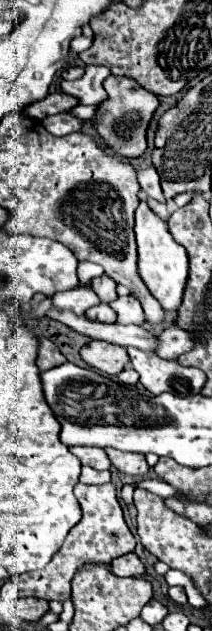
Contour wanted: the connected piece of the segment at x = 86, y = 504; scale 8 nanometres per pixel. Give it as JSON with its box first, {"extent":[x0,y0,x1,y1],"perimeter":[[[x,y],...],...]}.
{"extent":[19,484,135,602],"perimeter":[[[77,484],[75,496],[81,504],[83,518],[79,524],[75,524],[61,550],[53,556],[53,560],[43,568],[35,572],[25,572],[19,576],[19,588],[21,596],[35,596],[45,600],[59,600],[65,602],[71,596],[71,580],[85,564],[109,564],[113,558],[119,558],[123,554],[129,554],[135,550],[135,538],[131,530],[127,528],[123,520],[123,510],[119,506],[119,500],[115,496],[115,486],[109,484]]]}

